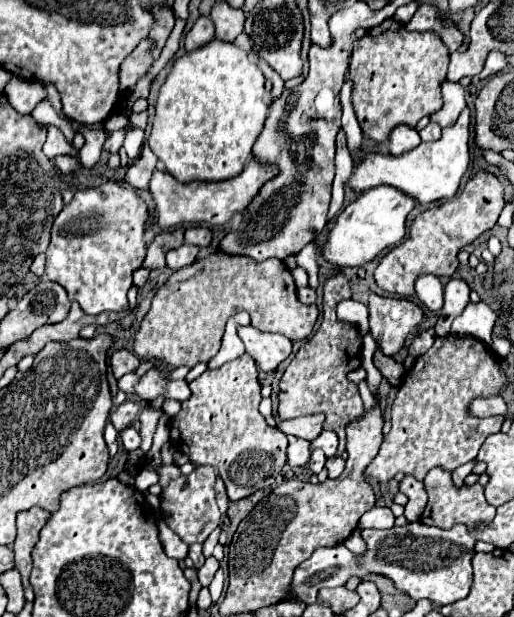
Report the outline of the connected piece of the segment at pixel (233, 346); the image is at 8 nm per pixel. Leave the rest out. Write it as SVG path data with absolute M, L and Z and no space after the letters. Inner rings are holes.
M240 311L236 313L234 317L228 319L228 325L226 325L226 333L222 337L222 347L220 351L208 361L208 369L218 369L222 367L224 363L240 357L244 353L244 345L242 341L238 339L238 333L236 333L236 327L238 325L248 325L250 323L250 317L246 311Z

